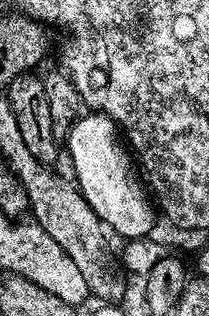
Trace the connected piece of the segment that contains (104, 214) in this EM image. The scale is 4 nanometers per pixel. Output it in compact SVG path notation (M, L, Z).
M87 111L84 114L84 117L82 114L71 126L65 142L65 153L71 156L71 169L75 172L73 181L78 186L81 195L88 201L89 207L112 234L115 232L117 236L123 237L122 239L146 238L155 225L155 217L157 218L156 202L146 184L141 180L136 162L128 146L121 140L121 133L115 122L102 111Z

